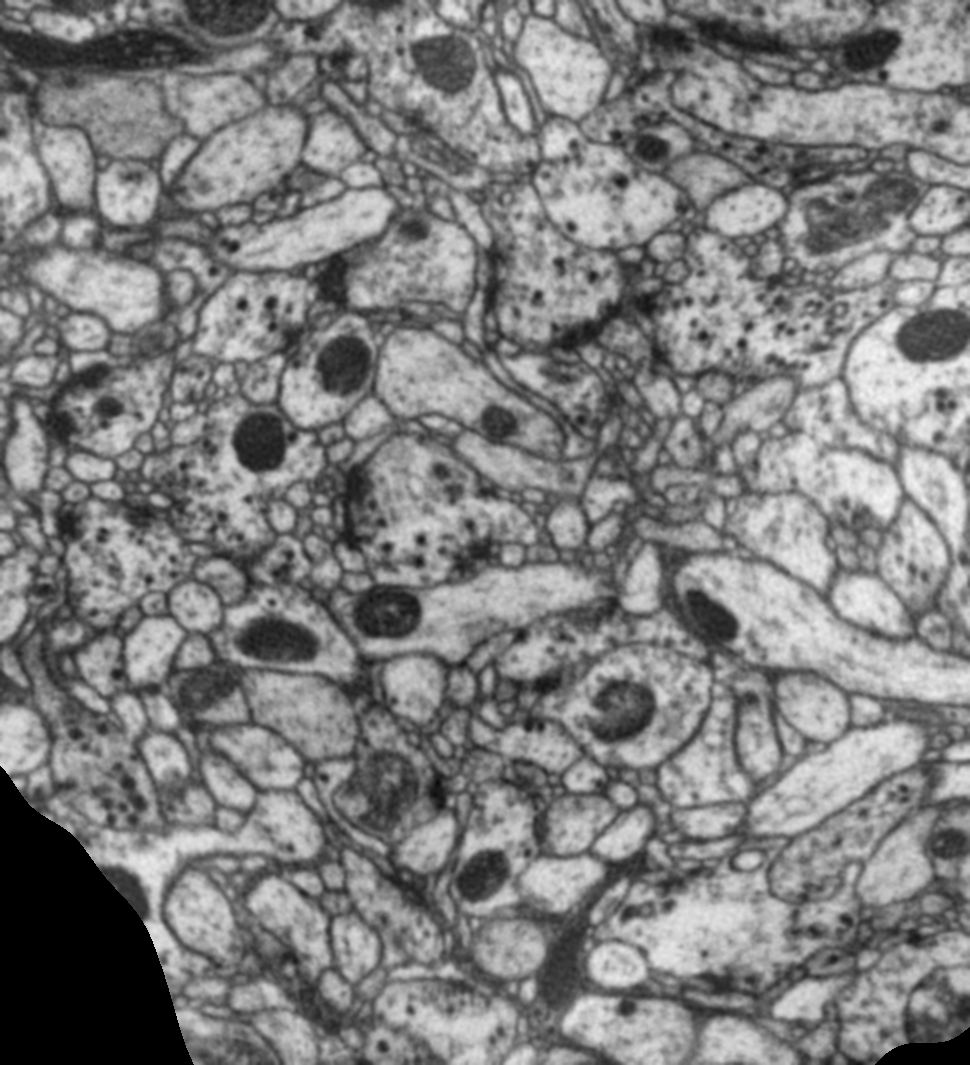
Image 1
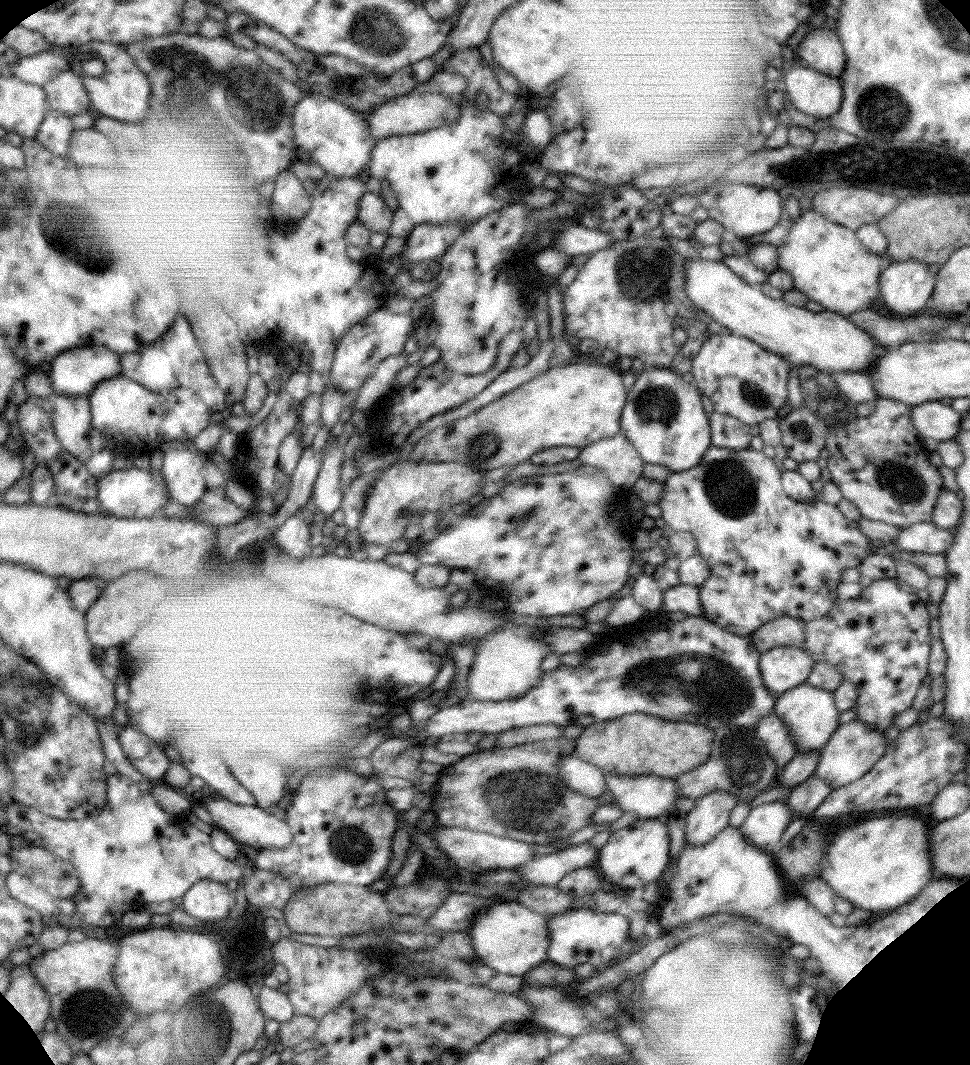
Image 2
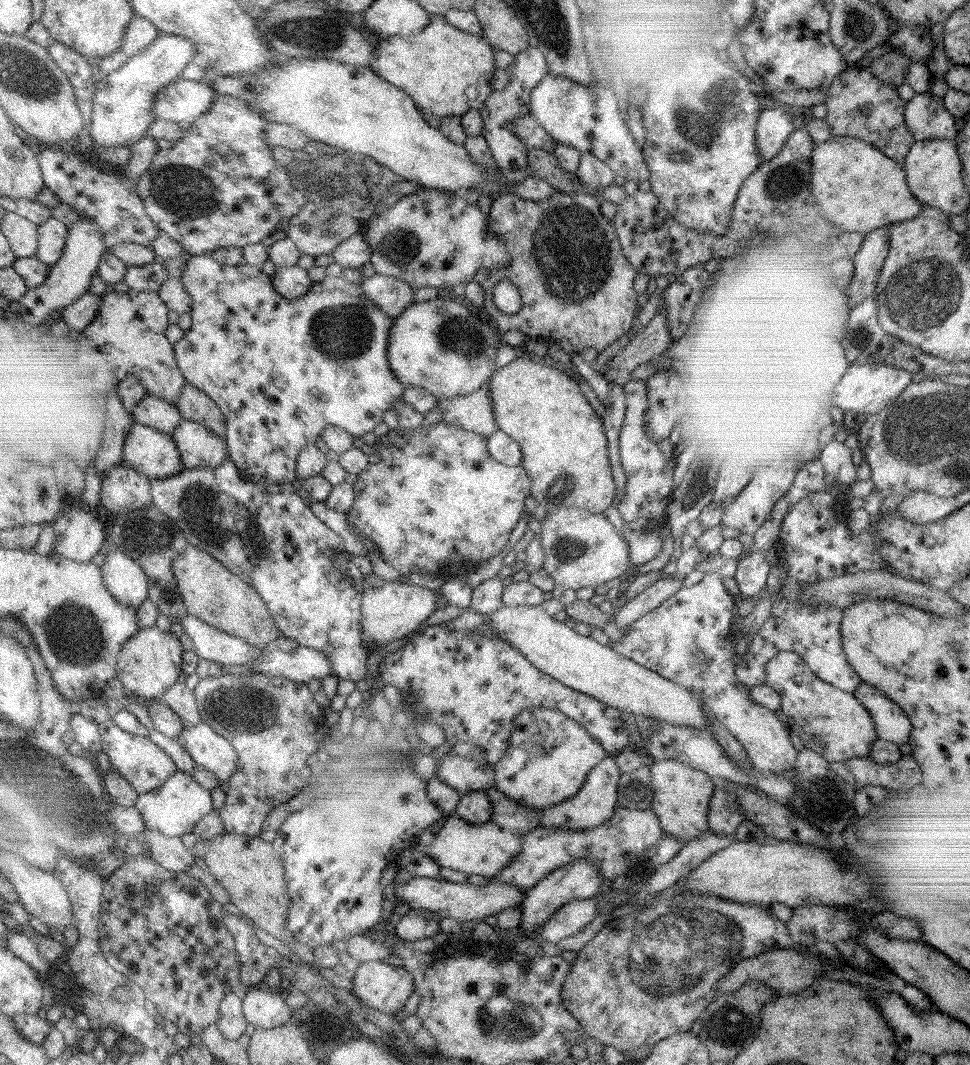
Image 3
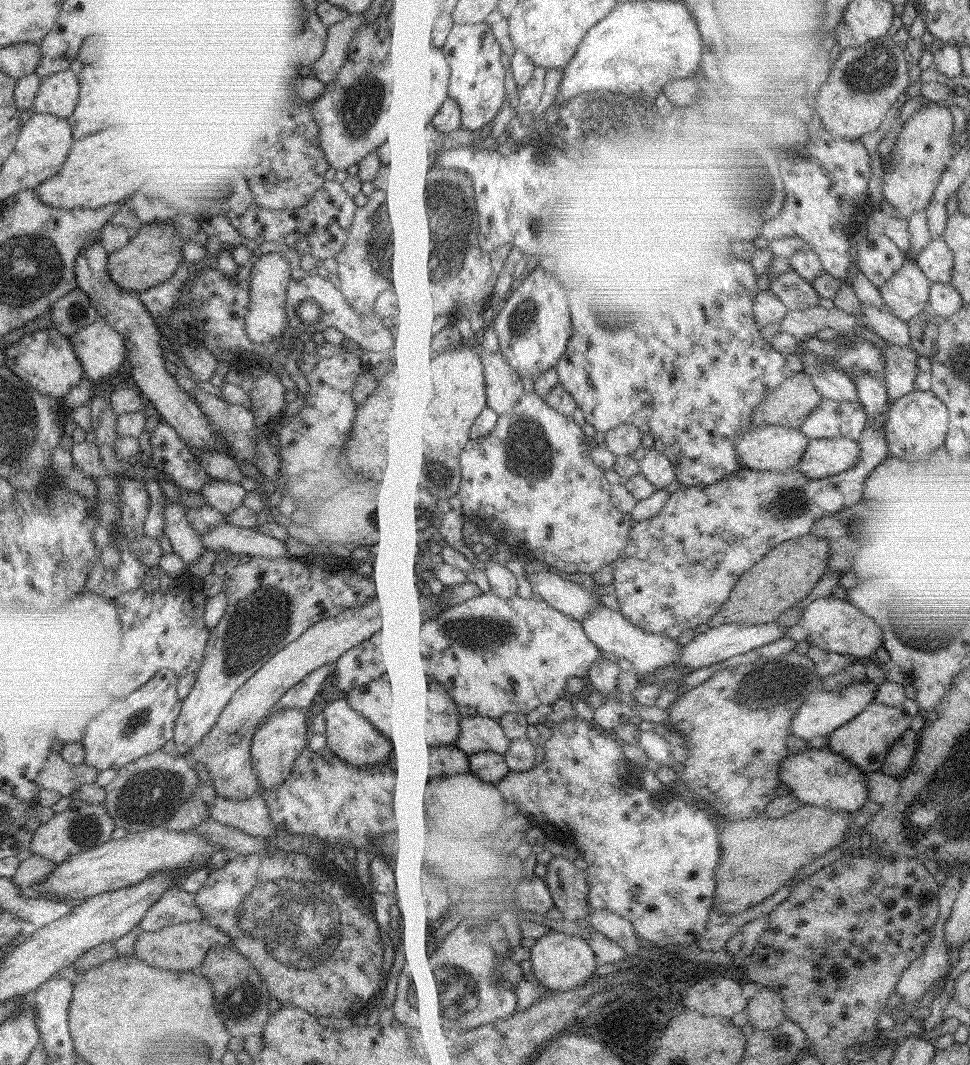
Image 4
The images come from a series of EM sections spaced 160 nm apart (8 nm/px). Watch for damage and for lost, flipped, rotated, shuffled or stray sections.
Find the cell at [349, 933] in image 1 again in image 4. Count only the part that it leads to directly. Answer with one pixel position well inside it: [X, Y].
[820, 779]

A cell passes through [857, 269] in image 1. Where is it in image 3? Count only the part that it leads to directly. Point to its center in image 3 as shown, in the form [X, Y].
[923, 509]

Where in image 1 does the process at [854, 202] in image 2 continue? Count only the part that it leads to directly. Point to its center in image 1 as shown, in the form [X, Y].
[209, 104]

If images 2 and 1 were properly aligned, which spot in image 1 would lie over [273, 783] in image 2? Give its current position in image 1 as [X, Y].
[577, 815]

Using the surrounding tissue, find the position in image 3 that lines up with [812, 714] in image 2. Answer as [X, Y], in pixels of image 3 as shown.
[133, 453]

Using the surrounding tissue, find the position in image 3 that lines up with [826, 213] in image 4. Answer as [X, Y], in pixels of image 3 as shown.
[94, 205]

